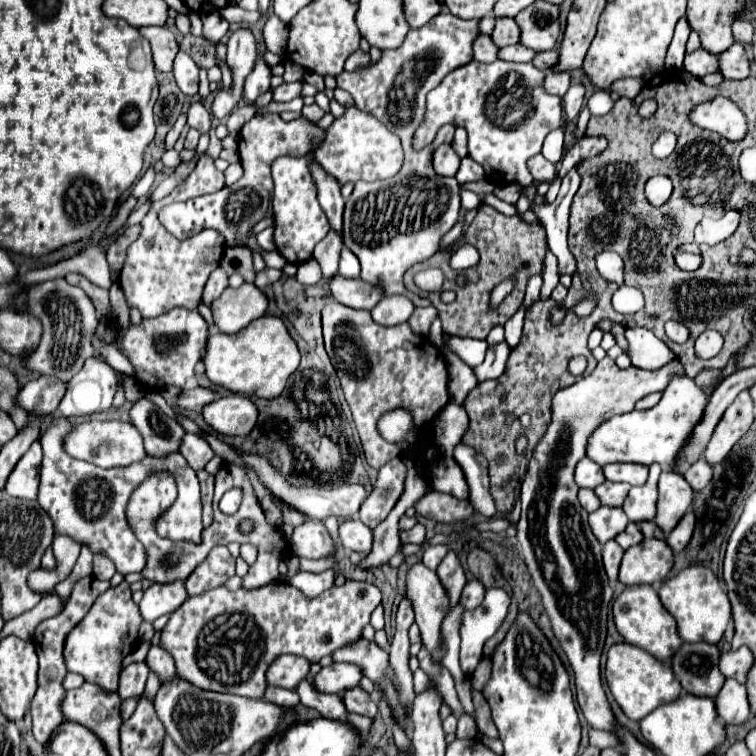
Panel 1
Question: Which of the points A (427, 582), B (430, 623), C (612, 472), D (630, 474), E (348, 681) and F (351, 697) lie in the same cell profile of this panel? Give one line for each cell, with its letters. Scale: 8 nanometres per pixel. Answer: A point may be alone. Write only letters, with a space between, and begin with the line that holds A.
A B
C D
E
F

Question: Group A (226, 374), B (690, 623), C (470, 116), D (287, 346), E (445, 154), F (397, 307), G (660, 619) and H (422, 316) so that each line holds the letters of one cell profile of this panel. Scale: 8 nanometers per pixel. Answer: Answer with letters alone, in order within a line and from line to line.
A D
B
C
E
F
G
H

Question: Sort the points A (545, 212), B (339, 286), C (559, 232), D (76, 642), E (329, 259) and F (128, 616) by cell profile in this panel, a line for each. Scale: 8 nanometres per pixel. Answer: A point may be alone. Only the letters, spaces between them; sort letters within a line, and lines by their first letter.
A C
B
D F
E

